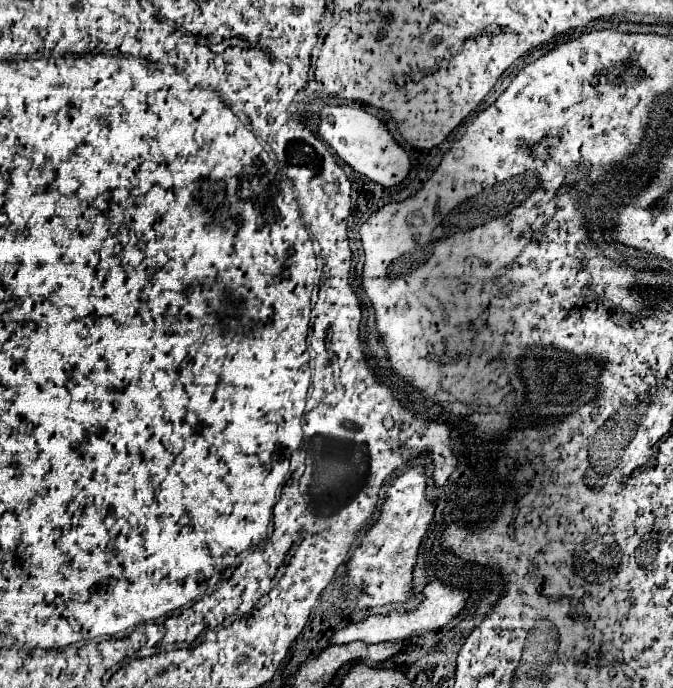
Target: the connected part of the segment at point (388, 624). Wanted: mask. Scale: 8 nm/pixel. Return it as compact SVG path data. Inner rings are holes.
M433 580L423 590L421 606L415 608L413 612L407 612L407 614L391 612L387 616L369 616L363 622L351 624L351 626L335 632L331 644L347 644L353 640L363 640L367 644L379 644L379 642L387 642L387 640L403 640L403 638L413 638L413 636L423 636L427 632L435 632L435 630L447 626L463 610L467 598L469 598L467 590L447 586L441 580Z

